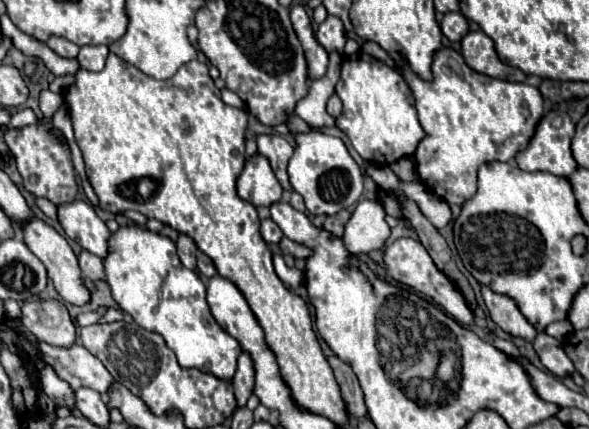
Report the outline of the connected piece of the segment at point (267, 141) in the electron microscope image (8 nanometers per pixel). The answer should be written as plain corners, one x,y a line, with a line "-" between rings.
256,135
256,143
258,143
258,151
266,153
272,171
276,175
276,179
280,181
280,185
284,187
284,191
292,191
292,185
288,181
288,173
286,173
286,165
294,153
292,145
280,137
280,135

